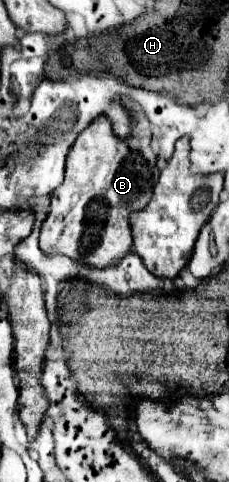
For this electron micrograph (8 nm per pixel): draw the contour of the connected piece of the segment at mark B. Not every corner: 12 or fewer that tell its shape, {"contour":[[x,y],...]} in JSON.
{"contour":[[133,99],[129,137],[99,115],[51,193],[43,253],[107,267],[159,169]]}

